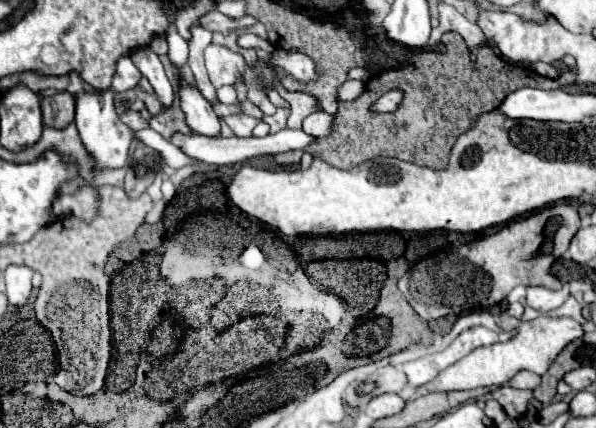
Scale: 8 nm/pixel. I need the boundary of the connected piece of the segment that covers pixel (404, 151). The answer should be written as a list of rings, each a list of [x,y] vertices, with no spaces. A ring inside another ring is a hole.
[[[446,32],[442,44],[444,52],[410,52],[406,66],[380,72],[366,82],[366,90],[356,100],[340,102],[338,112],[332,116],[330,134],[316,138],[308,146],[308,152],[342,170],[350,170],[374,156],[392,156],[418,166],[444,170],[456,138],[472,128],[476,116],[496,110],[510,92],[526,86],[548,90],[576,82],[574,72],[562,72],[556,82],[538,76],[532,70],[502,60],[490,46],[478,48],[478,64],[474,68],[468,58],[468,46],[456,32]],[[390,90],[404,92],[400,106],[392,114],[370,112],[370,104]]]

